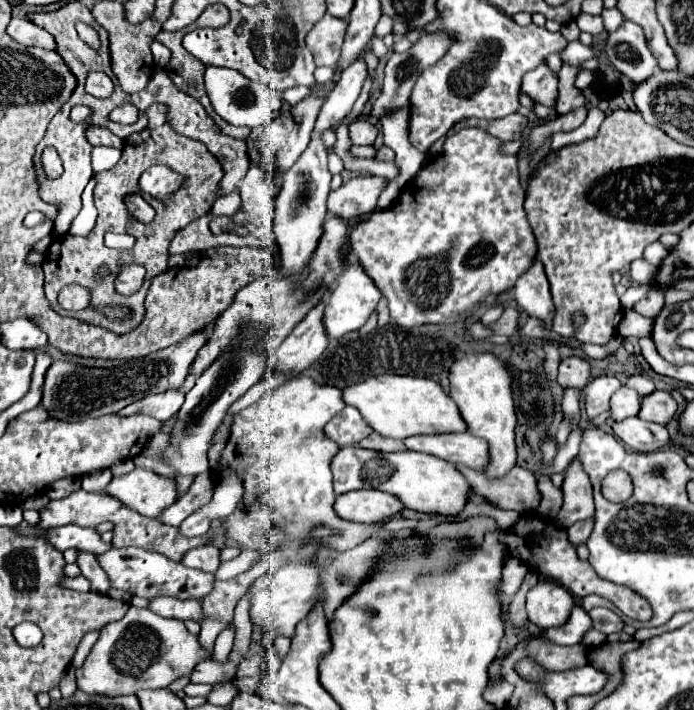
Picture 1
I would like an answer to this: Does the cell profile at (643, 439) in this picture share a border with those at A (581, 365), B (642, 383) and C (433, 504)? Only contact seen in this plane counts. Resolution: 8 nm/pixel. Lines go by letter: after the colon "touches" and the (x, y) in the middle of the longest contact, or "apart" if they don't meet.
A: apart
B: apart
C: apart

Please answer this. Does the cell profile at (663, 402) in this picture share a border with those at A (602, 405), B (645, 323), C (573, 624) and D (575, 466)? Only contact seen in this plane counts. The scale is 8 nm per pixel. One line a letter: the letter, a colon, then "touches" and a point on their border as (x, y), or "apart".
A: apart
B: apart
C: apart
D: apart

